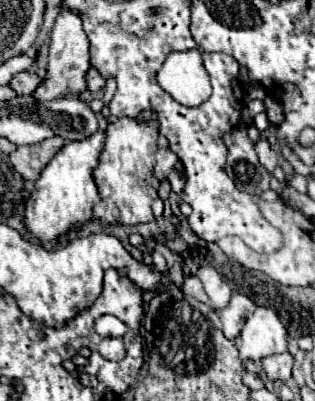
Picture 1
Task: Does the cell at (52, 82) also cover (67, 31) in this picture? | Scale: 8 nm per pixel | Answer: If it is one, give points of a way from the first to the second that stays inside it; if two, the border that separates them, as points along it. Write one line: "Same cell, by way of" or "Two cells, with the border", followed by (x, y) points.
Same cell, by way of (67, 51)

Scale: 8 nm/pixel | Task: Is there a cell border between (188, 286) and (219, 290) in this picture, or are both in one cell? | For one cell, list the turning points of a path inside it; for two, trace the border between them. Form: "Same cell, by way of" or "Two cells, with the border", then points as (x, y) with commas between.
Two cells, with the border (193, 274), (195, 277), (198, 277), (201, 280), (204, 290), (206, 291), (206, 294), (209, 296), (210, 304)

